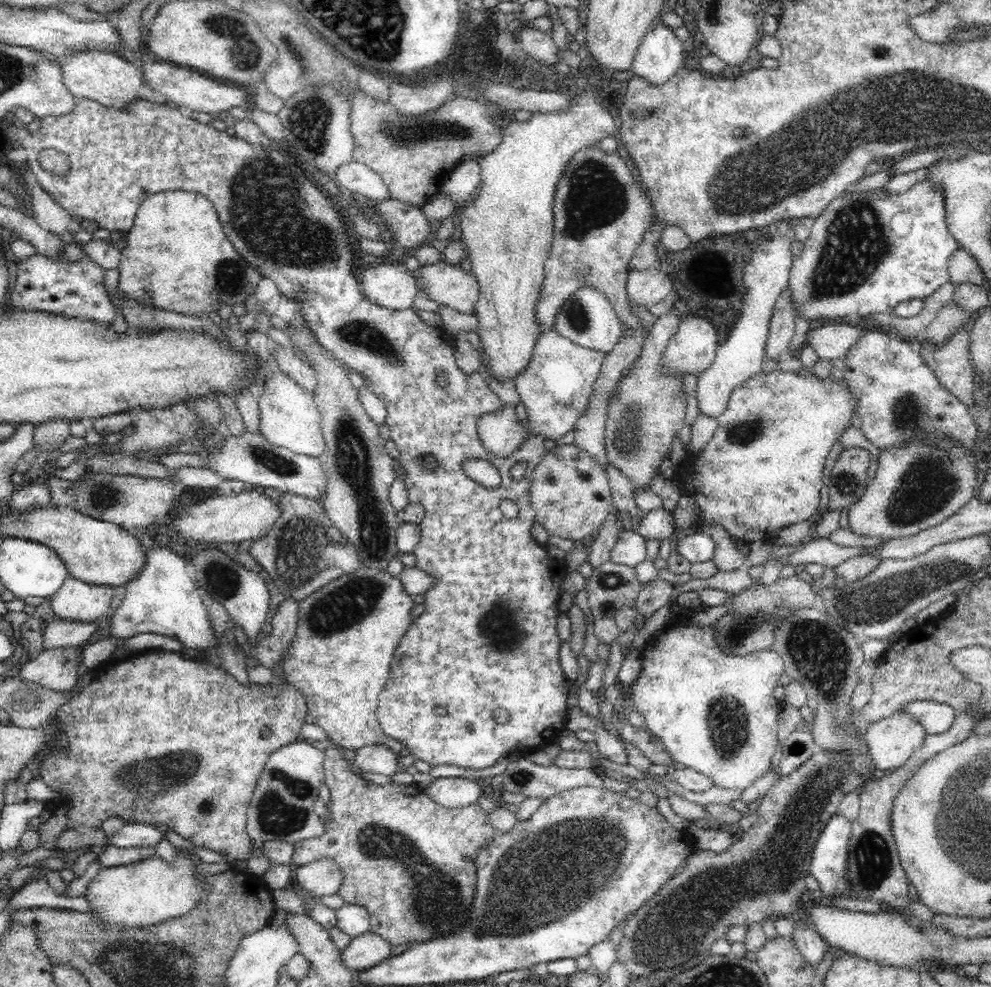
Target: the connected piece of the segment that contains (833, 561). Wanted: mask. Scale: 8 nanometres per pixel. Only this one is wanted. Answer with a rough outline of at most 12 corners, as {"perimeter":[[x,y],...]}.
{"perimeter":[[819,538],[794,552],[787,565],[818,564],[833,569],[860,556],[843,547]]}

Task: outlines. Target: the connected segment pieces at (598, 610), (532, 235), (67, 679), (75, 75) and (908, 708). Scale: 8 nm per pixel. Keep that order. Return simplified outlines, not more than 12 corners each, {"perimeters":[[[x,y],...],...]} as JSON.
{"perimeters":[[[609,561],[587,582],[591,618],[634,607],[635,568]],[[594,87],[506,126],[461,214],[480,360],[527,365],[580,150],[616,132]],[[82,647],[44,650],[18,678],[52,692],[78,679]],[[105,52],[59,60],[77,100],[128,110],[144,101],[138,60]],[[926,700],[897,712],[919,722],[925,736],[946,732],[957,712]]]}

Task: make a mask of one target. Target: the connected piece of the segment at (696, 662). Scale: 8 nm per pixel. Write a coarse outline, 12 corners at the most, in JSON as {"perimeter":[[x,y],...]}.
{"perimeter":[[666,627],[630,687],[672,761],[744,792],[778,750],[772,650]]}

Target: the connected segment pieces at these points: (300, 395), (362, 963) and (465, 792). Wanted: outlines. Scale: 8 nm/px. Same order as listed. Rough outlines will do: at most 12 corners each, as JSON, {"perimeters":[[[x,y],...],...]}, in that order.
{"perimeters":[[[272,368],[259,405],[268,443],[325,452],[313,395]],[[368,931],[340,950],[348,971],[390,958],[390,945]],[[433,779],[422,791],[444,808],[464,808],[481,796],[474,779]]]}

